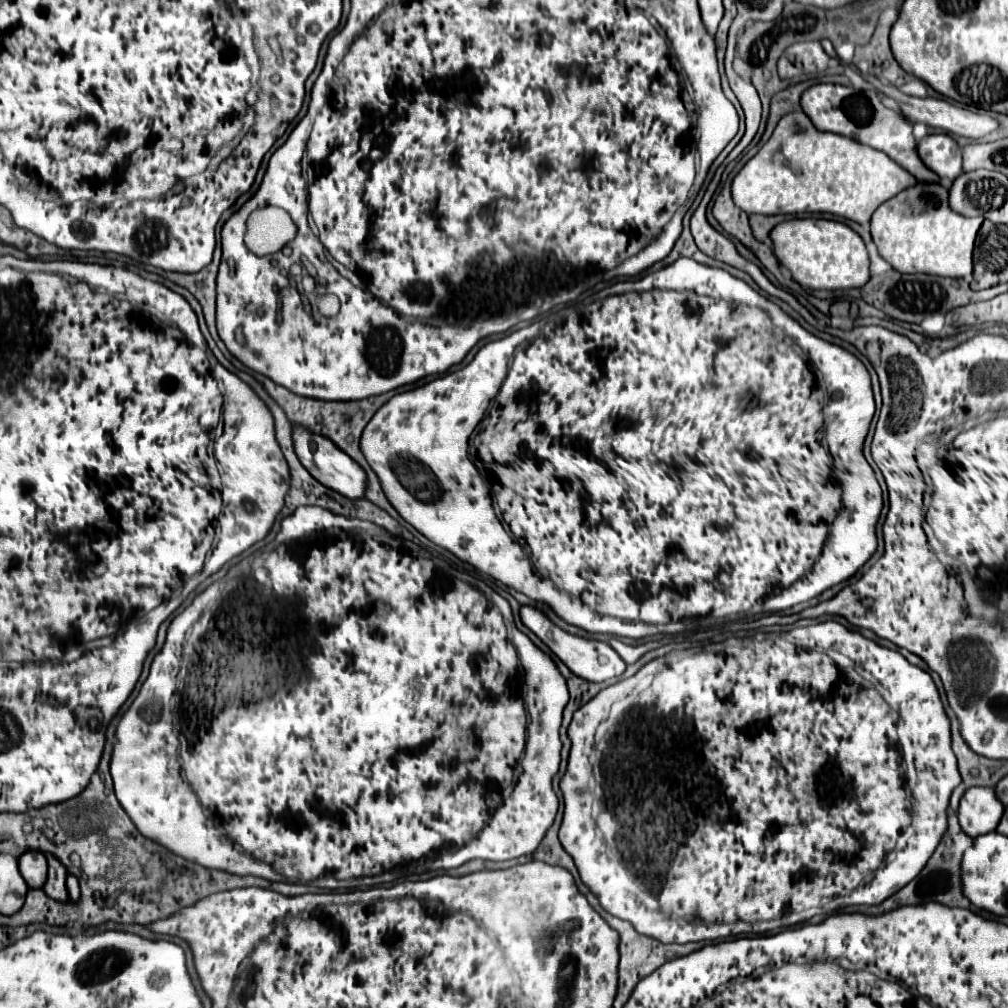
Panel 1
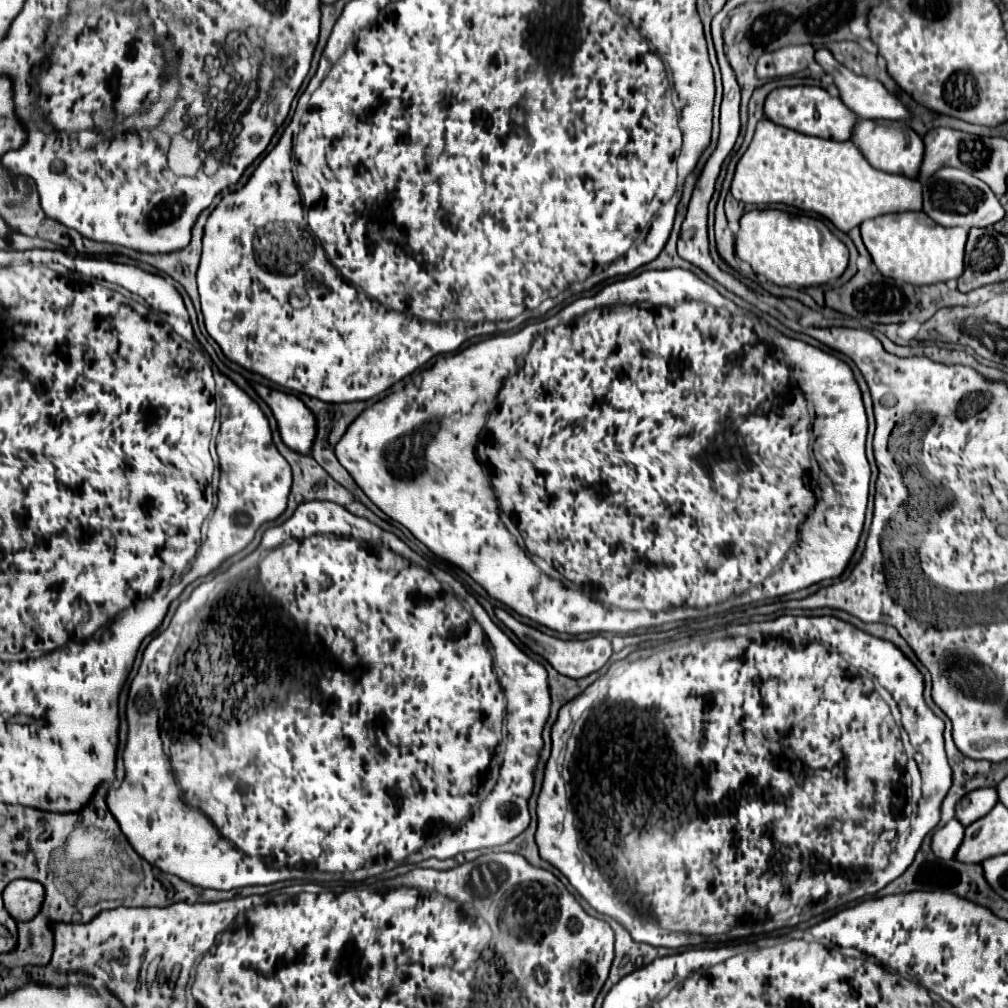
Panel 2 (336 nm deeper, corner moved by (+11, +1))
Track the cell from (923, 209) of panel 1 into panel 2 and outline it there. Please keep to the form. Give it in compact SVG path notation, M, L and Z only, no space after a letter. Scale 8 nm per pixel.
M902 212L870 218L860 226L860 230L876 268L886 278L924 286L958 278L964 270L966 228L944 228L932 222L924 212Z

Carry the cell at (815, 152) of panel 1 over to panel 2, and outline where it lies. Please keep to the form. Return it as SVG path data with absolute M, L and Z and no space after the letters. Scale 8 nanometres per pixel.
M768 118L760 120L754 132L754 138L740 158L734 180L732 180L732 196L746 204L788 204L806 212L816 212L828 218L838 230L850 232L854 226L860 226L864 220L882 214L894 212L916 212L922 210L922 184L914 178L888 174L882 170L872 168L860 150L850 142L836 142L836 140L820 140L814 136L800 134L796 130L778 126Z

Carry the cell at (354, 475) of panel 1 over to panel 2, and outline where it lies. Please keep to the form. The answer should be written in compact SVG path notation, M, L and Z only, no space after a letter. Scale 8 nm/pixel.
M250 382L250 384L260 394L260 398L270 406L286 446L290 446L300 454L308 454L308 446L312 446L314 434L316 434L314 414L294 394L270 390L256 382Z

